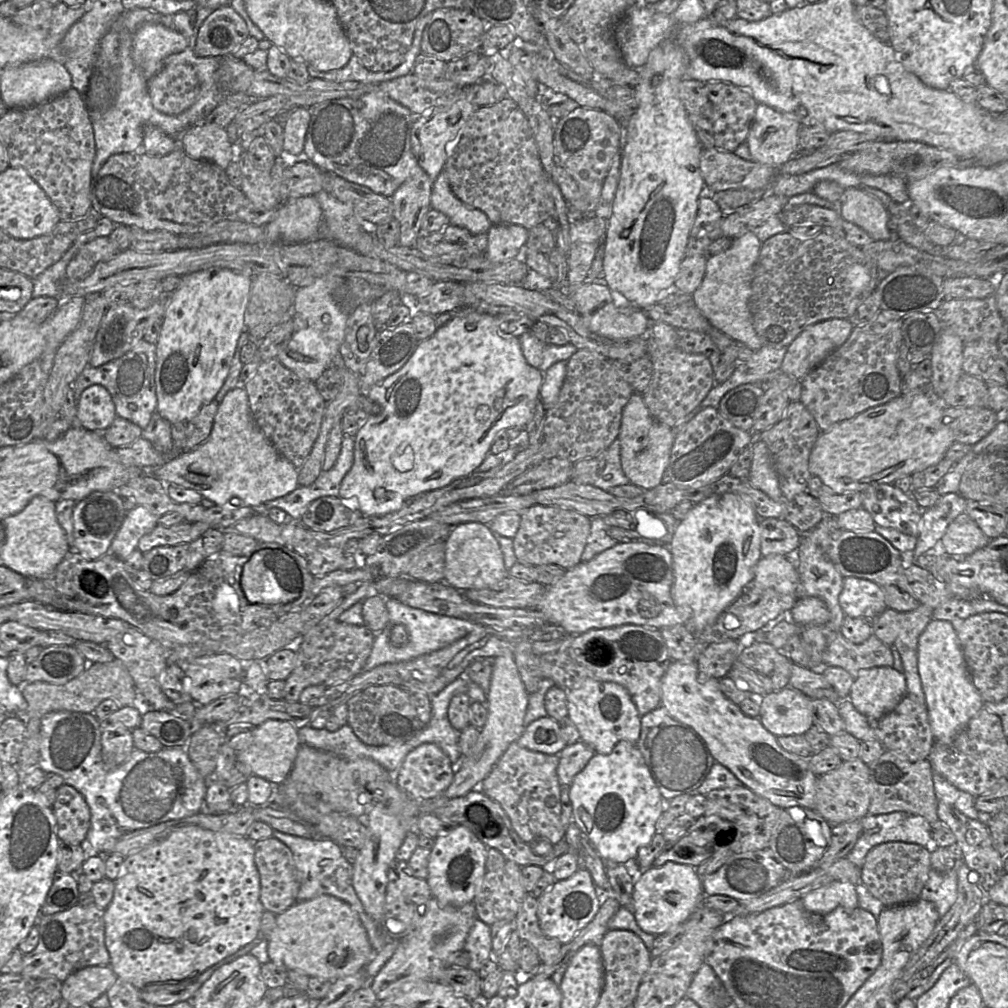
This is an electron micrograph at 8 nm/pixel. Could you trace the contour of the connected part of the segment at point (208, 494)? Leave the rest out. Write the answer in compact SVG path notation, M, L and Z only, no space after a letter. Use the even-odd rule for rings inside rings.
M239 387L229 391L219 403L211 434L203 444L191 451L180 452L160 467L143 470L143 474L152 474L167 485L175 484L192 489L218 506L224 506L231 499L239 498L245 506L260 508L268 501L288 495L299 486L299 469L281 456L265 436L251 414L245 389Z

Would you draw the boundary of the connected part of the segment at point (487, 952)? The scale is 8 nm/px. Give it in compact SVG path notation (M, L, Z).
M477 918L467 935L463 950L470 957L468 968L478 972L486 960L492 956L490 926Z

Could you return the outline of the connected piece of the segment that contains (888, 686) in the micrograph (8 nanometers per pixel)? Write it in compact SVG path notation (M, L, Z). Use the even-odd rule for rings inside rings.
M874 667L855 679L849 699L867 718L880 719L907 694L904 674L891 667Z

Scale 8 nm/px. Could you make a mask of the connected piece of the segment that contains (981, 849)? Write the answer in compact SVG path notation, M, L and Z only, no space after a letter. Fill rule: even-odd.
M938 801L938 819L945 823L956 837L962 850L963 863L979 876L979 886L987 893L1005 874L1004 857L995 849L985 818L973 820L966 817L953 806Z

